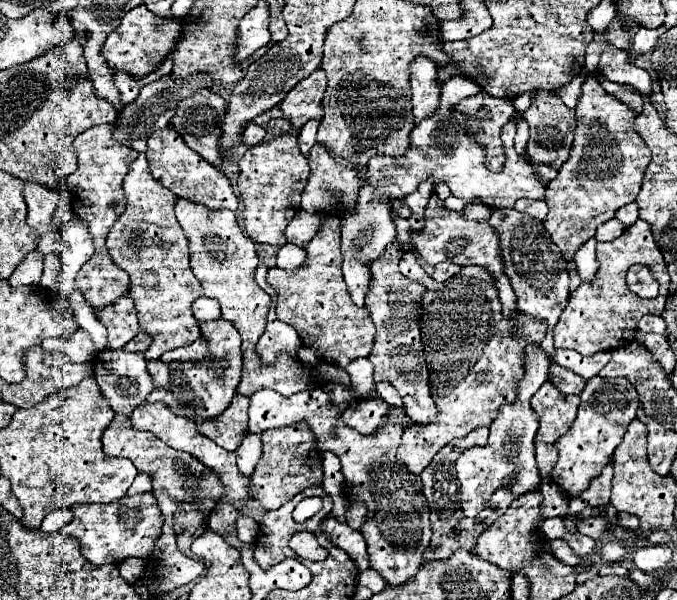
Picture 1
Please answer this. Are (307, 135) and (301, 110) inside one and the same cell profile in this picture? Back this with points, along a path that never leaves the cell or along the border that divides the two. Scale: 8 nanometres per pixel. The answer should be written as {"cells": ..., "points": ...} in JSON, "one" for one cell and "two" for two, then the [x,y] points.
{"cells":"two","points":[[298,137],[299,133],[301,132],[301,129],[309,121],[317,120],[318,122],[320,122]]}

